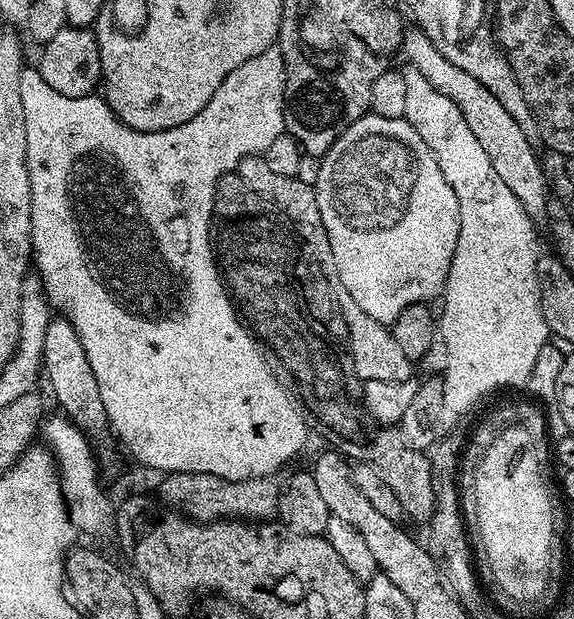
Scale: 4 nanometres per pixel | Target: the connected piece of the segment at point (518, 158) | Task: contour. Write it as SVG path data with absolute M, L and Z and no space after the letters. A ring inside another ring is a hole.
M408 29L403 32L401 52L408 59L407 63L413 70L424 75L440 93L455 101L457 108L464 113L464 121L468 121L468 129L480 141L484 153L488 153L488 161L492 161L492 169L500 176L500 181L516 193L516 199L529 213L530 218L538 221L546 211L546 202L550 199L550 187L546 184L546 171L530 144L531 136L508 113L508 109L493 97L482 82L476 80L475 75L459 67L453 60L446 61L447 57L440 49L432 45L425 33L417 29Z

